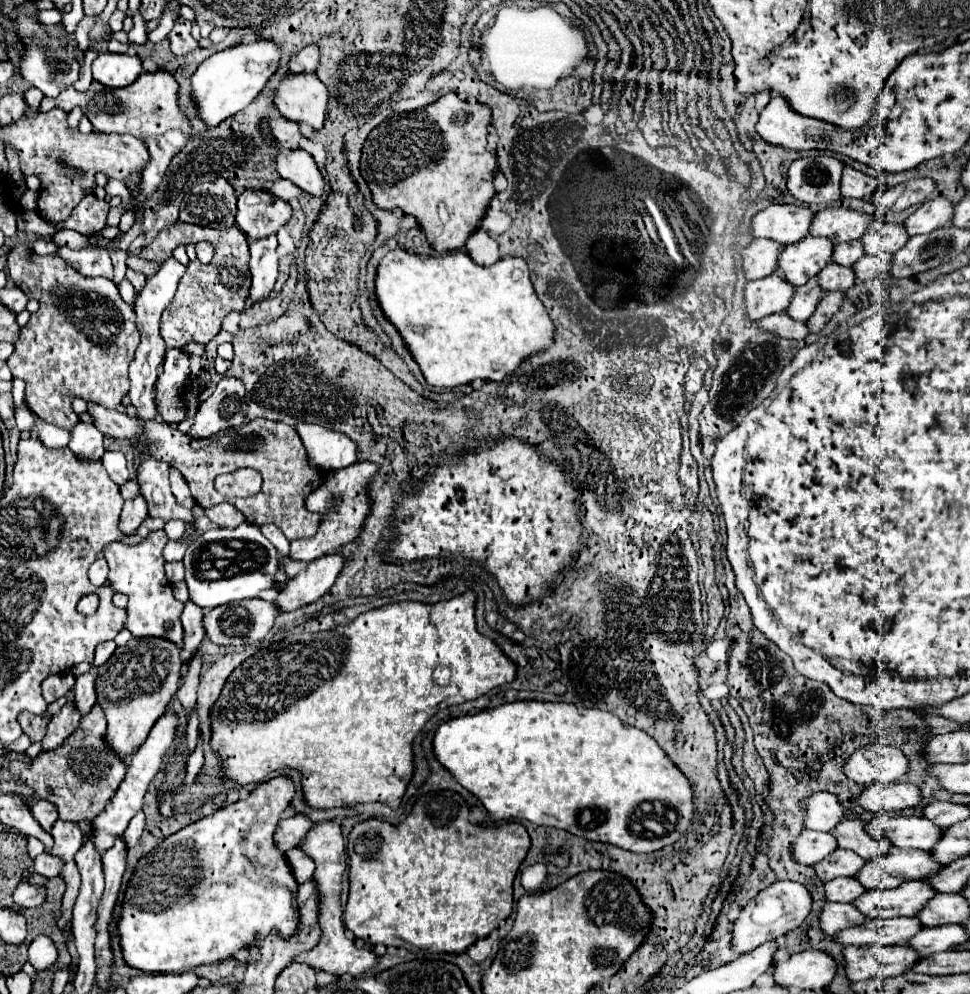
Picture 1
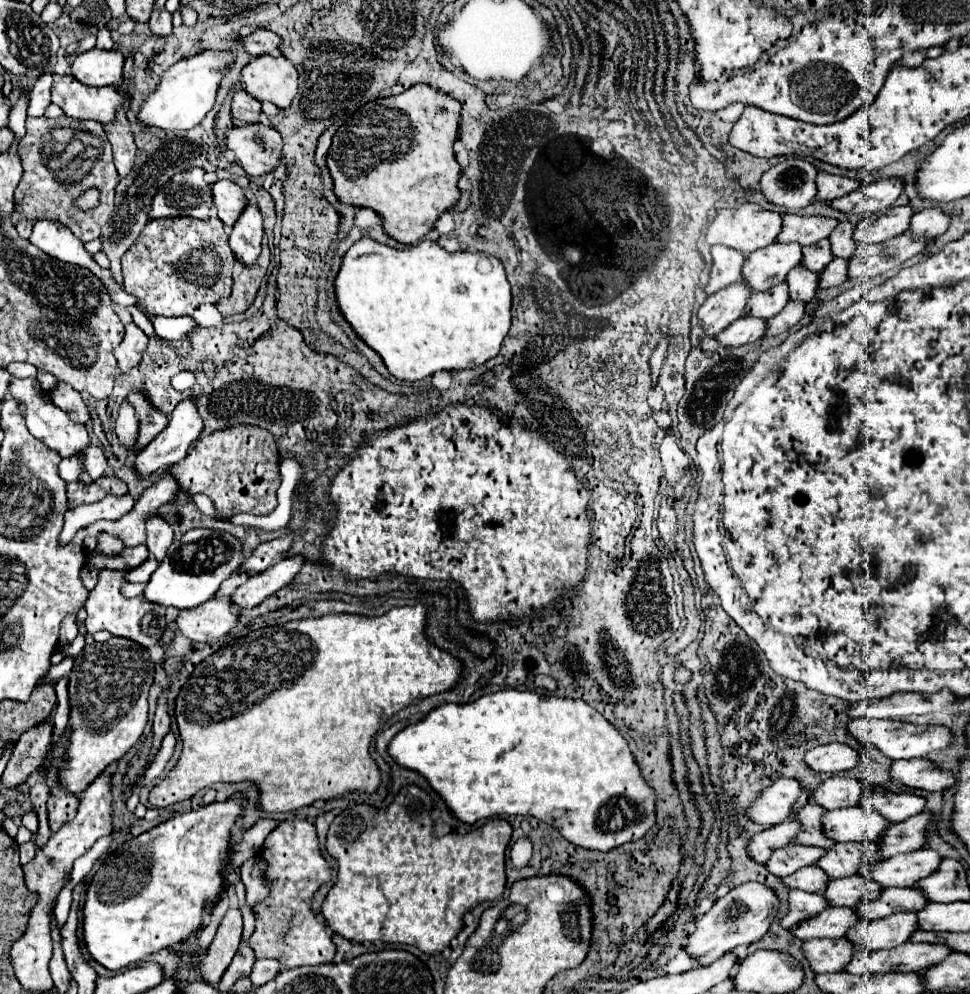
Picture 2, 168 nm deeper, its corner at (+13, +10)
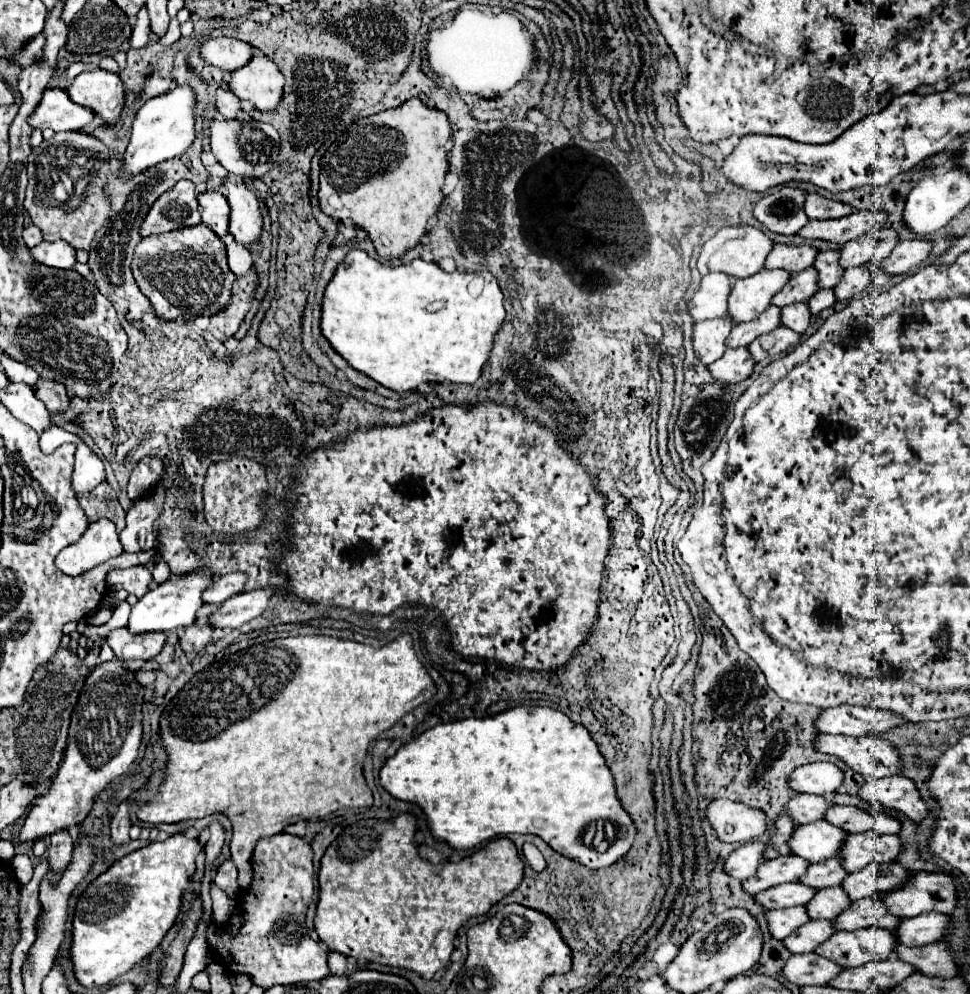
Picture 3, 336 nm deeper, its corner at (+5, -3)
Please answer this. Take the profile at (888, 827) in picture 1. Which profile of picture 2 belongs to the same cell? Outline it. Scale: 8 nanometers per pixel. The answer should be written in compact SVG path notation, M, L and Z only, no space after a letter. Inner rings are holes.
M861 806L827 810L821 818L825 836L833 842L861 842L865 838L879 840L889 822L877 812L863 812Z

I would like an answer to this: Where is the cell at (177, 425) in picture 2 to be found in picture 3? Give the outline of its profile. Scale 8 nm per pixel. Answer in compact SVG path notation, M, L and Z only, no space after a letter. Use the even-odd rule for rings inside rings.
M165 477L159 479L141 499L133 501L131 509L127 511L127 527L119 533L125 551L141 551L155 547L153 525L163 513L165 481Z

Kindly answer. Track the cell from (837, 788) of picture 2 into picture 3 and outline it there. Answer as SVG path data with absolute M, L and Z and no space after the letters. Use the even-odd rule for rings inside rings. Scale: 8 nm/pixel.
M795 795L787 805L787 813L799 823L813 823L825 817L825 813L833 807L833 801L823 795Z

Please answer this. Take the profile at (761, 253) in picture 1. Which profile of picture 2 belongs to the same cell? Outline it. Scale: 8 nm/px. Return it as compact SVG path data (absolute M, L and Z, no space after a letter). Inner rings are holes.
M713 246L711 258L713 258L713 266L711 266L709 282L703 286L703 292L707 296L719 292L721 288L725 288L733 282L739 282L741 280L741 266L745 262L745 256L741 252L727 248L727 246Z

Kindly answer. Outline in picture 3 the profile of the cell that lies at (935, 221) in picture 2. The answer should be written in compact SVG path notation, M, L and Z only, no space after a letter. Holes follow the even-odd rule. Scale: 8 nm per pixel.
M909 239L901 241L897 249L883 261L883 263L871 263L871 267L877 271L887 271L887 273L913 273L929 255L933 249L931 239Z

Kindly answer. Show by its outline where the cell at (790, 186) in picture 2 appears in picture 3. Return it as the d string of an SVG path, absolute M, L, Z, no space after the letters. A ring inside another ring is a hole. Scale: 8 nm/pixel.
M781 185L773 193L765 195L753 209L753 215L771 231L793 235L809 223L805 213L805 197L803 189Z

